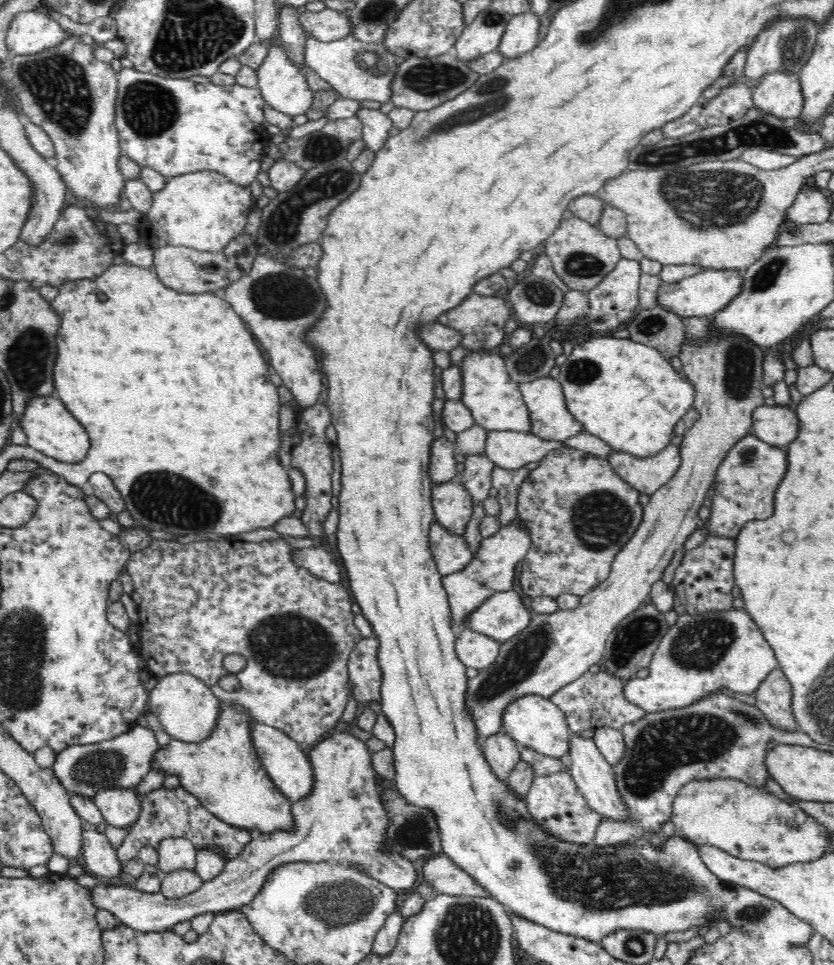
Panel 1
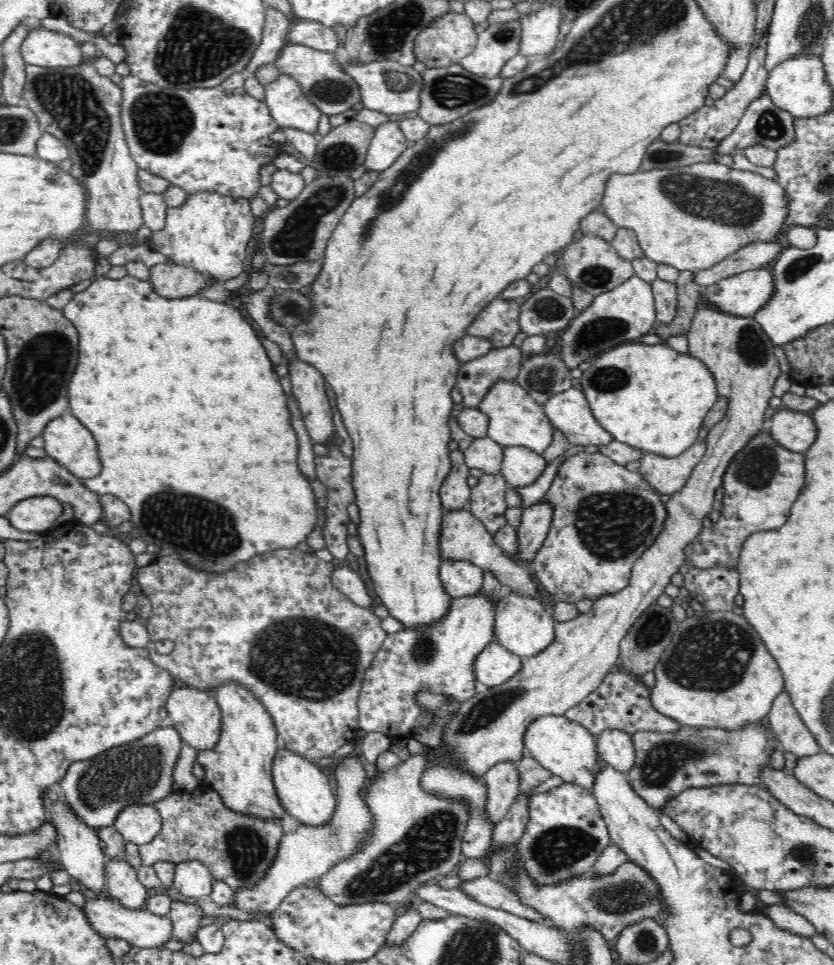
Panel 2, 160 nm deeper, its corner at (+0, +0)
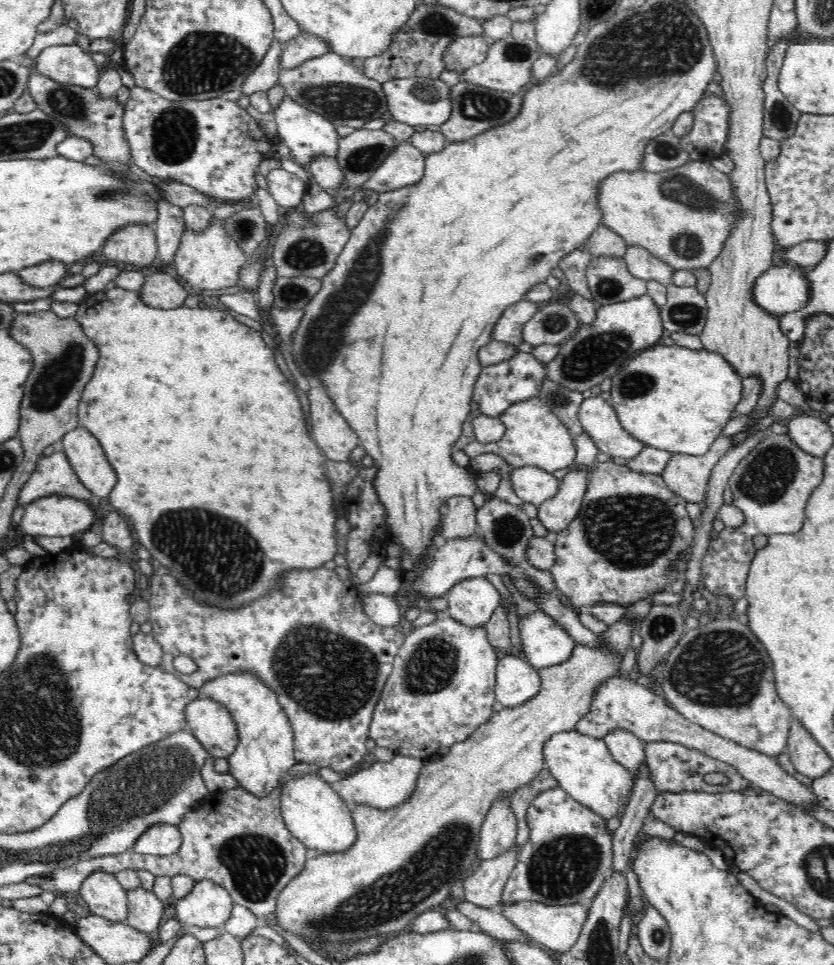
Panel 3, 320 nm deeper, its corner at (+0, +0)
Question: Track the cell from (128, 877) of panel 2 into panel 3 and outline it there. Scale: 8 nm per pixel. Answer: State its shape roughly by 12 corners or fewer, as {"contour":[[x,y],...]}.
{"contour":[[142,886],[127,891],[126,923],[156,937],[166,904]]}

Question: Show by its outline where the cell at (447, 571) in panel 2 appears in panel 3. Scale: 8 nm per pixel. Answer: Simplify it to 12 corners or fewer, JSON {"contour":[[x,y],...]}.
{"contour":[[485,576],[464,577],[446,592],[446,614],[486,627],[502,603]]}

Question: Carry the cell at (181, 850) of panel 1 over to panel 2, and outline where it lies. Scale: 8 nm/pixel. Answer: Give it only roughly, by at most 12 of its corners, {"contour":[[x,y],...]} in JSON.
{"contour":[[198,861],[175,866],[173,886],[207,900],[212,874]]}

